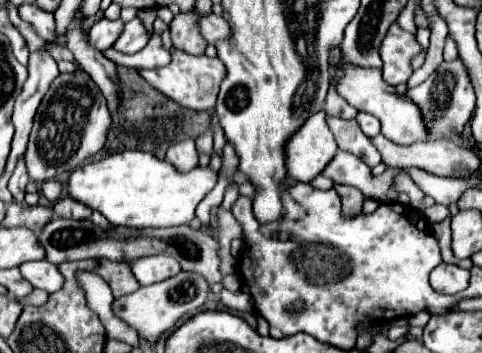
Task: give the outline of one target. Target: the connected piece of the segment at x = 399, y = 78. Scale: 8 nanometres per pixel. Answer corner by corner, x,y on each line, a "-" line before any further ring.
392,23
386,37
382,39
382,75
392,87
406,83
410,77
410,59
422,51
416,35
404,31
398,23

